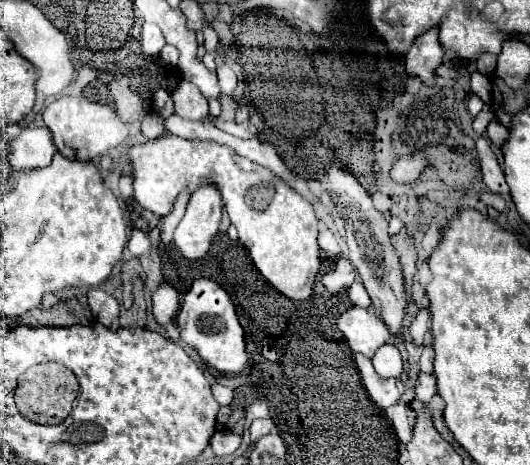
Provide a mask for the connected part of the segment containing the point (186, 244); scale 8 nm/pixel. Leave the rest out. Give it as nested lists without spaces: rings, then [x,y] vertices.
[[[211,183],[201,185],[187,205],[187,213],[175,229],[173,241],[187,259],[201,259],[219,229],[223,213],[221,191]]]

